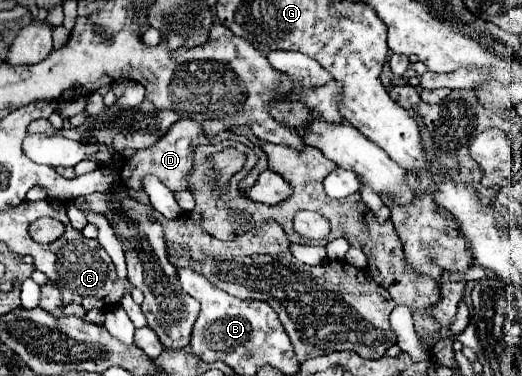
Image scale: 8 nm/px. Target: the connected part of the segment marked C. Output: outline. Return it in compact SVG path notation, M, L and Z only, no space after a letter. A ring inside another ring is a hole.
M67 225L67 231L61 239L49 243L31 247L31 257L35 259L35 267L43 271L49 281L57 283L63 293L63 305L67 303L79 303L89 309L113 309L121 303L125 295L131 295L135 289L127 279L119 279L115 265L107 251L99 245L97 239L85 239L81 231L75 231L71 225Z

